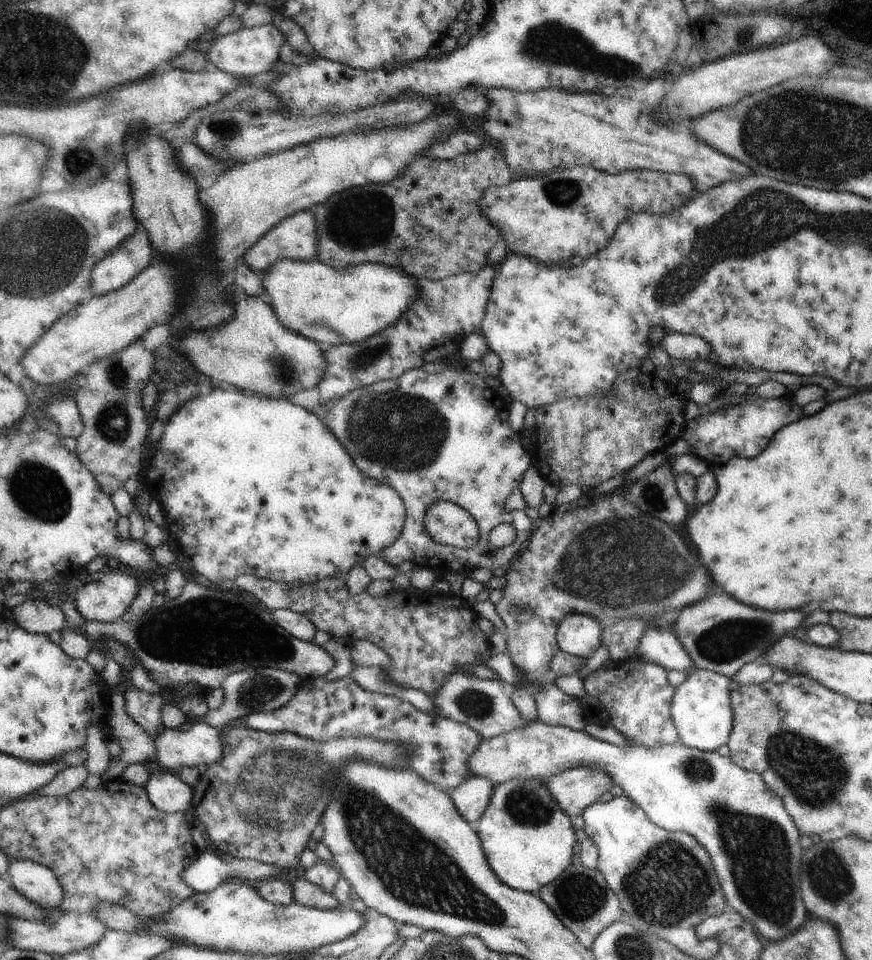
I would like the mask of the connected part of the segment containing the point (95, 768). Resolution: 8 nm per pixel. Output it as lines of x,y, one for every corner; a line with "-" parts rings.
90,724
86,728
88,732
87,743
85,746
86,760
82,762
82,766
86,768
89,775
104,776
110,768
111,756
106,747
106,740
101,726
98,724

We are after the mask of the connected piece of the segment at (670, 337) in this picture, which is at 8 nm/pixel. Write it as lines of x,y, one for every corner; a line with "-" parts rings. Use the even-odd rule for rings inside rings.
666,330
662,346
668,356
674,360
710,362
710,356
712,356
710,344
693,334
676,334

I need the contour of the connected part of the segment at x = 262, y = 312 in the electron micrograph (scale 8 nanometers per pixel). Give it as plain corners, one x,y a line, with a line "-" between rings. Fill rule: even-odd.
232,293
230,304
234,308
234,320
226,326
220,326
218,330
206,330
206,332
192,332
186,334
186,338
180,340
182,348
192,358
194,367
198,372
204,374
214,384
232,384
240,390
250,390
264,396
278,396
278,398
290,398
298,392
304,392
314,388
322,380
322,374
326,370
326,358
324,358
324,347
319,342
314,342
300,334
294,334
282,326
279,318
276,318
270,303
261,297
236,295

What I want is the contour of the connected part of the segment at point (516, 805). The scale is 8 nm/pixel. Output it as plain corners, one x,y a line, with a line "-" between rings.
512,778
497,785
492,792
490,804
474,826
490,868
506,886
514,890
537,894
571,865
574,844
577,841
575,829
568,814
560,808
546,788
544,778

